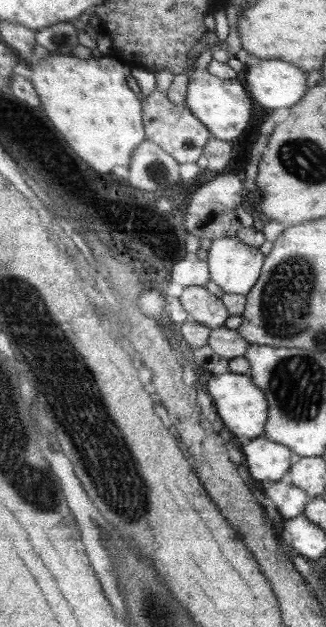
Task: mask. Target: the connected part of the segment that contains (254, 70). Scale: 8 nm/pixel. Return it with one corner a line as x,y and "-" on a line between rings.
246,57
244,85
252,101
264,109
291,108
307,91
306,73
290,62

